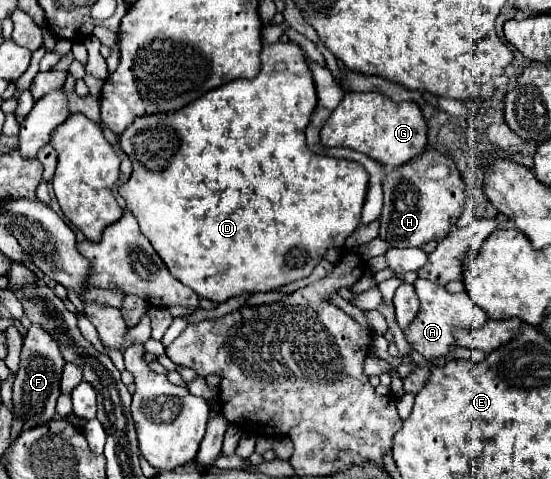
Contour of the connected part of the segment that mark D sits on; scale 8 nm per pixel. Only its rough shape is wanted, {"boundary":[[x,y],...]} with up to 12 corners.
{"boundary":[[303,49],[119,137],[169,273],[225,303],[311,275],[369,175],[315,155]]}

